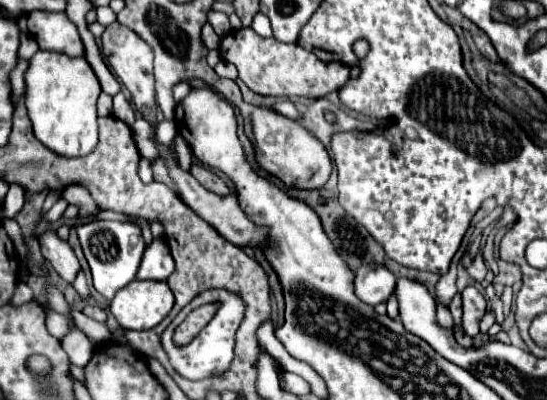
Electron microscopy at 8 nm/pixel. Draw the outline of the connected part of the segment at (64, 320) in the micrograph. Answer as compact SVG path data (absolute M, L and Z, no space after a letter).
M49 309L49 313L47 313L47 329L49 329L49 333L53 337L63 339L71 331L71 321L69 321L69 317L65 317L65 315L55 313L53 309Z

